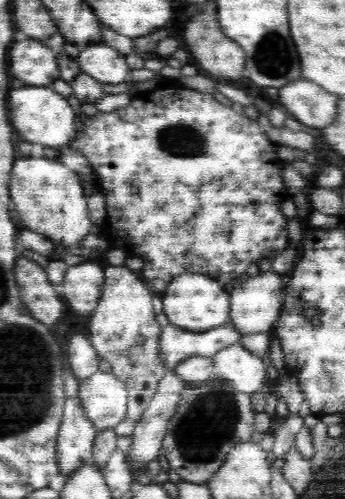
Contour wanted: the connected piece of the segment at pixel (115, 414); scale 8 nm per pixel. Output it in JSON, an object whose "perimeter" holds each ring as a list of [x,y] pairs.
{"perimeter":[[[98,370],[80,380],[77,397],[97,432],[114,429],[127,416],[127,388],[113,372]]]}

